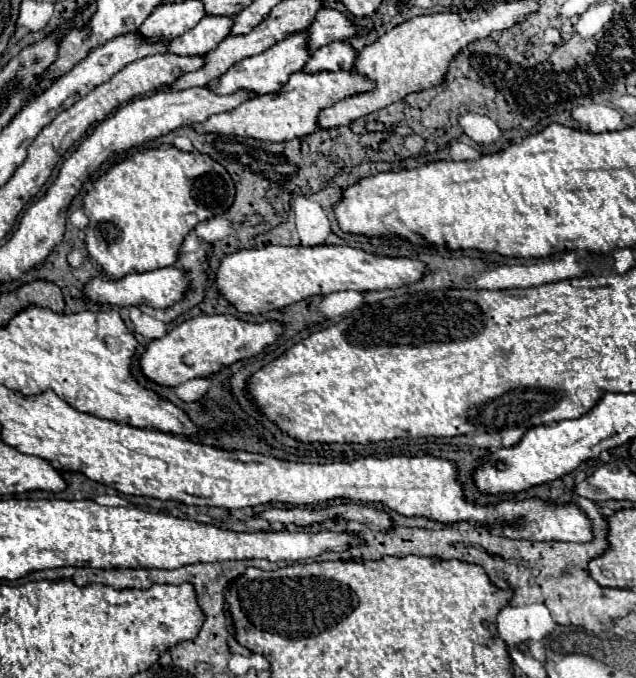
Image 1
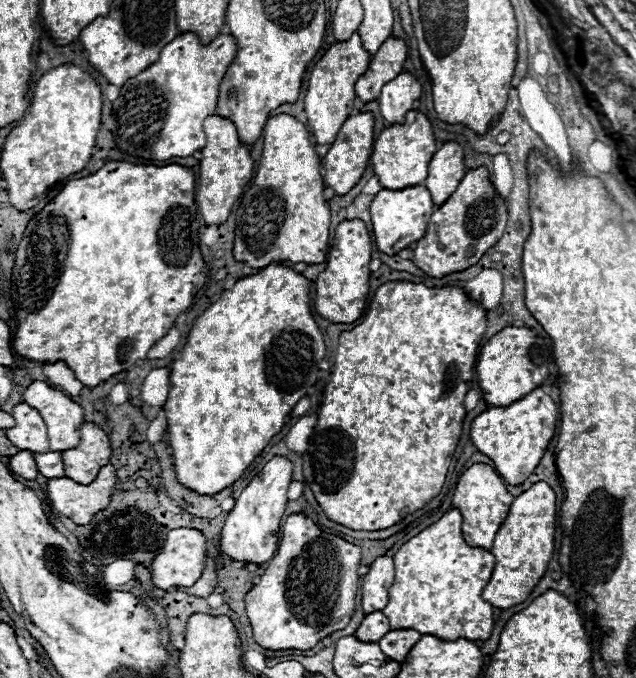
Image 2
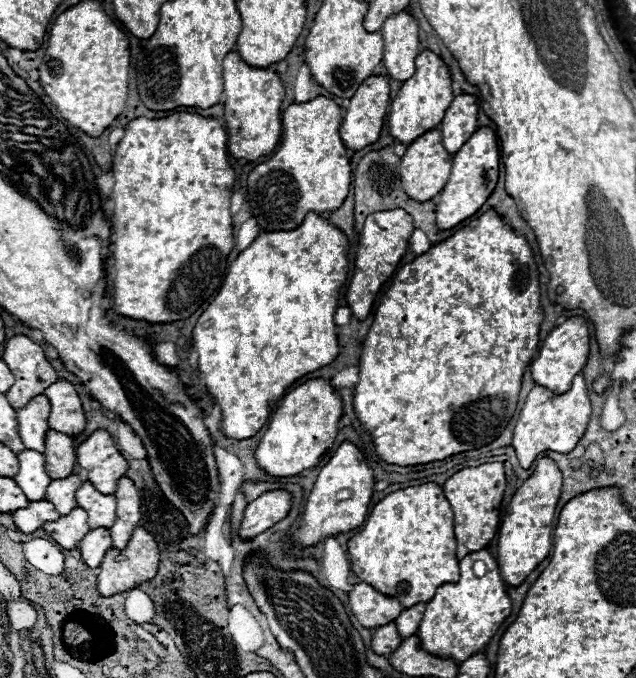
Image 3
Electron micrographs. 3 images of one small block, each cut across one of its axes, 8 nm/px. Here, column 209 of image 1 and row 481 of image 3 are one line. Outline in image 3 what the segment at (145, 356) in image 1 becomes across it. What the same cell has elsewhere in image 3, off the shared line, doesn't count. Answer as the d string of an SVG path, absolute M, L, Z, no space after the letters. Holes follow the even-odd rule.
M342 442L340 448L330 458L330 462L320 470L320 474L314 482L314 488L312 488L306 508L304 508L302 528L294 534L296 544L310 546L310 544L324 540L326 536L336 536L340 532L348 532L352 528L362 526L366 520L374 484L376 484L374 470L370 468L364 454L352 442ZM340 490L350 490L352 496L348 500L338 500Z

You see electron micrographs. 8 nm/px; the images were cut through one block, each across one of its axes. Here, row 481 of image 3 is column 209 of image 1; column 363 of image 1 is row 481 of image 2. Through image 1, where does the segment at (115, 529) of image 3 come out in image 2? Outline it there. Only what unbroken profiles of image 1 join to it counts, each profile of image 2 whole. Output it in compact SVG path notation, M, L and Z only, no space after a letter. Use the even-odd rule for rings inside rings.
M84 422L80 426L80 444L78 448L64 450L64 472L68 478L78 484L90 484L98 476L100 468L106 466L112 458L112 448L106 432L92 424Z

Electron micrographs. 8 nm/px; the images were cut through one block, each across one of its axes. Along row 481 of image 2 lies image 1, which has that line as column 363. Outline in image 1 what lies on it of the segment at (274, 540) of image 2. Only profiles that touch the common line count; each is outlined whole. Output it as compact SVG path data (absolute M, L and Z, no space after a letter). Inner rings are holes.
M266 246L226 254L216 272L216 288L242 314L266 314L316 294L340 290L384 290L412 284L422 278L424 264L408 258L380 258L348 246Z

